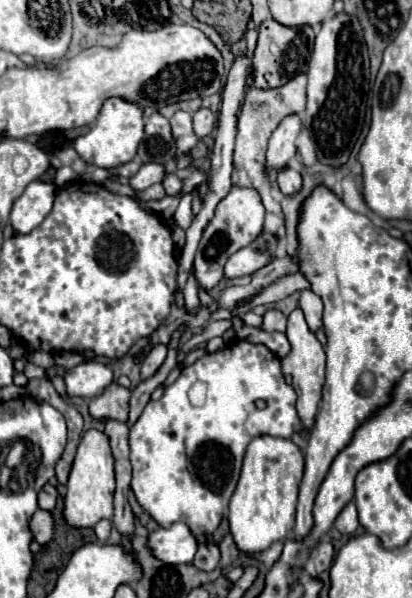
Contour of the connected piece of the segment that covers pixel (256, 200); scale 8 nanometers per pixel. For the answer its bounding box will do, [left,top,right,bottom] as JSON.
[195,184,265,290]

